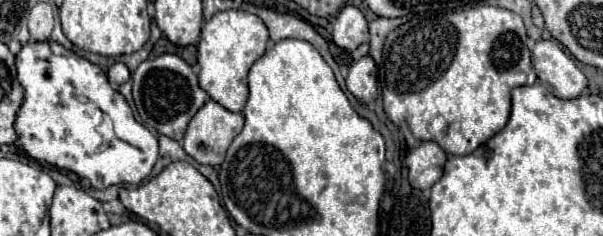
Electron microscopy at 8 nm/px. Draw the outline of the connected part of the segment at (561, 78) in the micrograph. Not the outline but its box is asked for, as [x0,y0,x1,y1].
[533,40,587,100]

